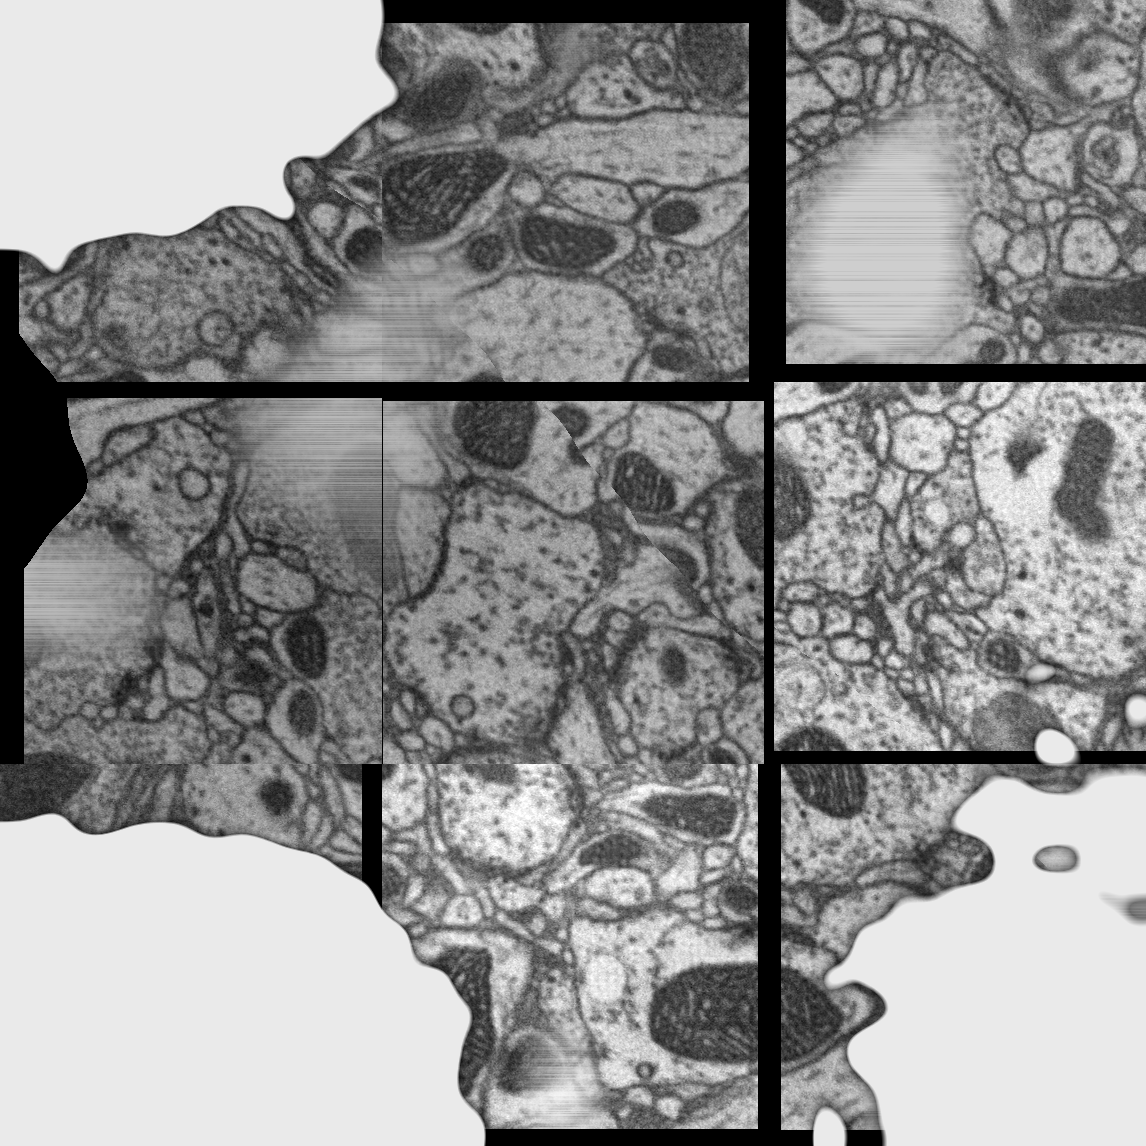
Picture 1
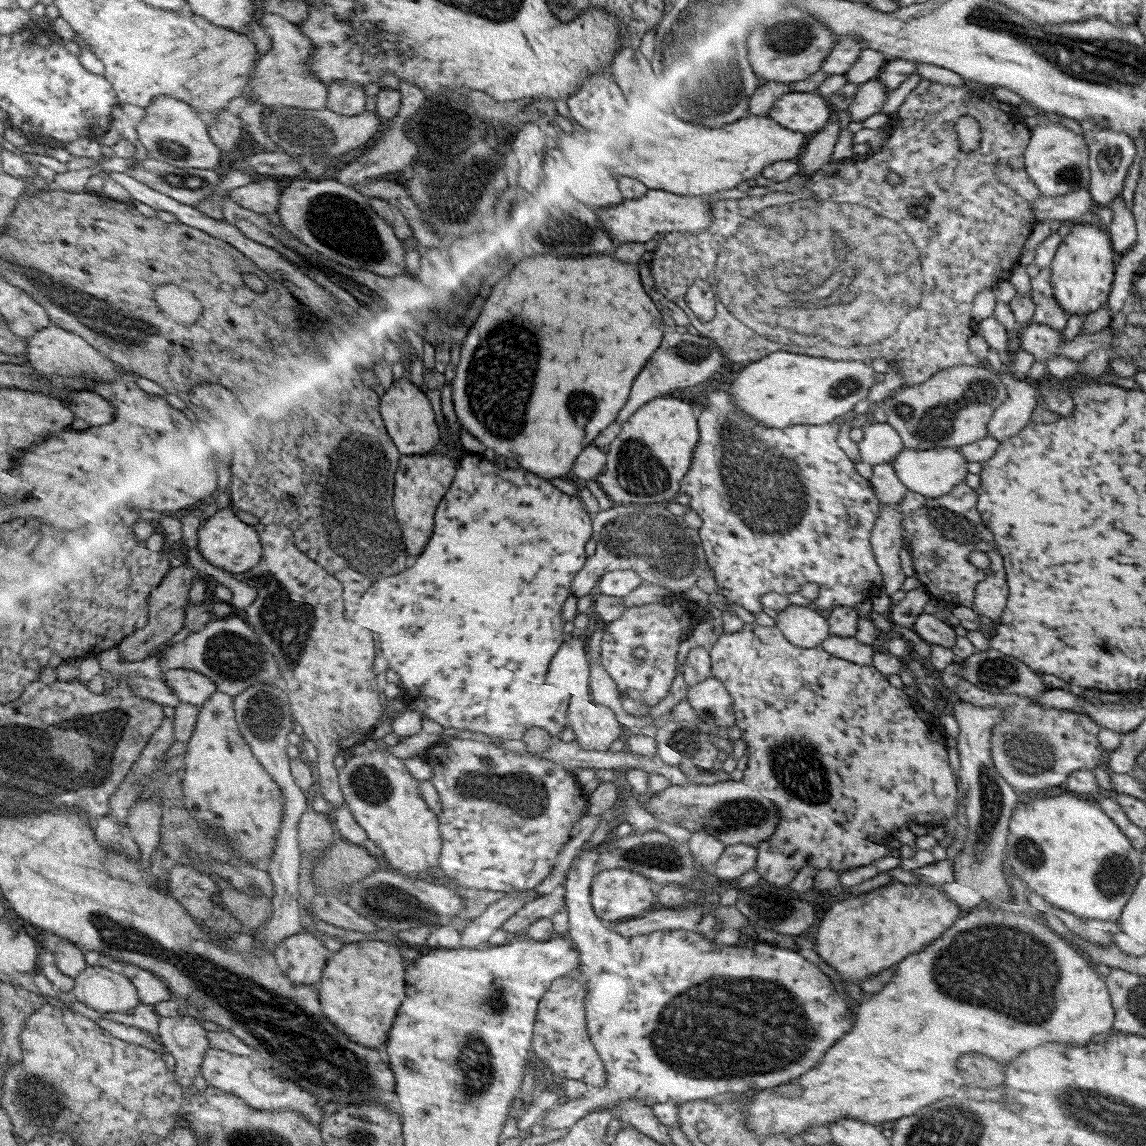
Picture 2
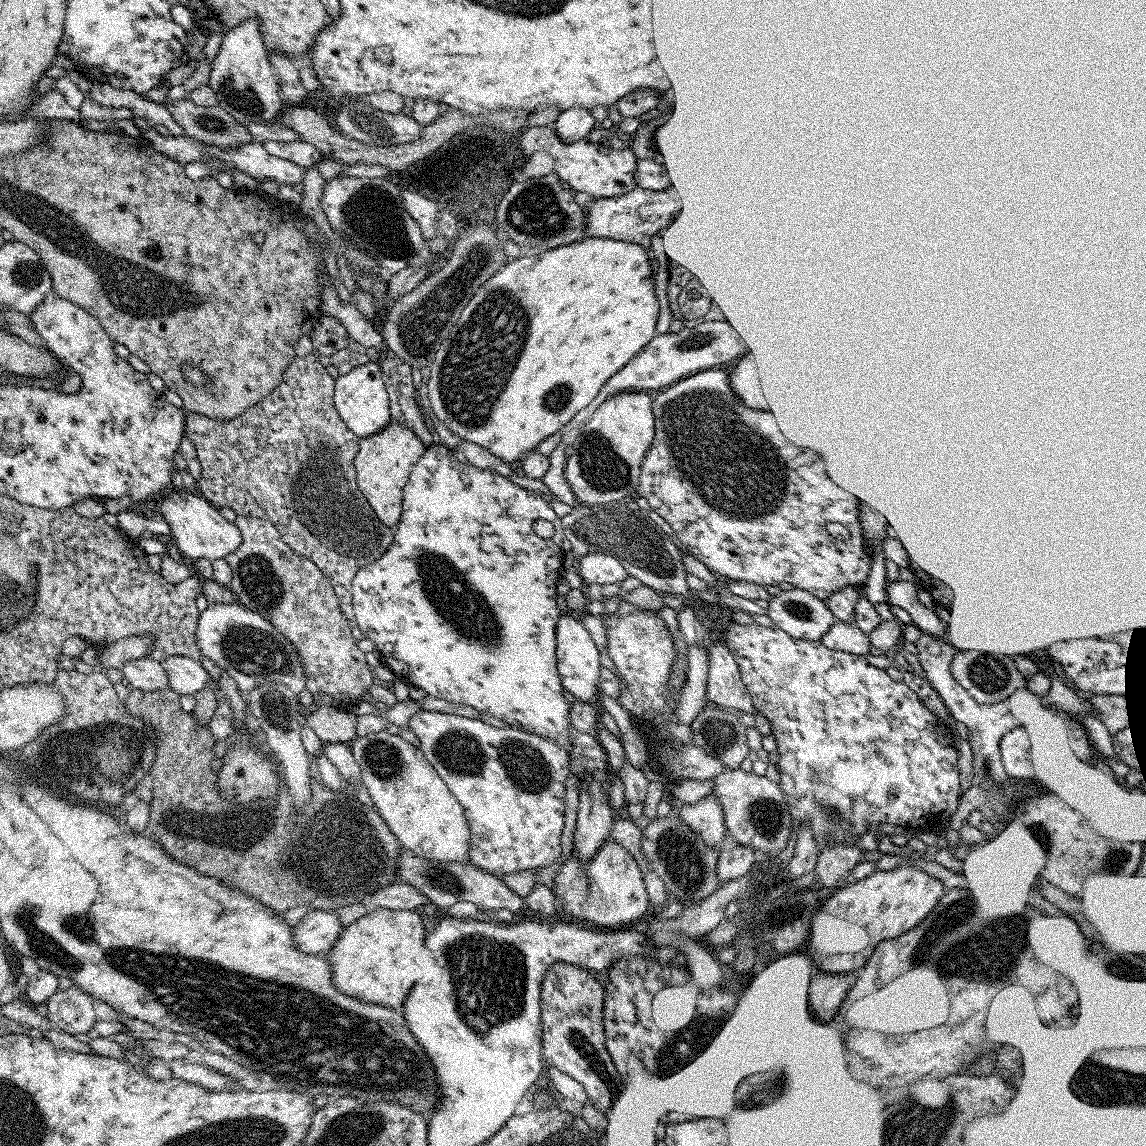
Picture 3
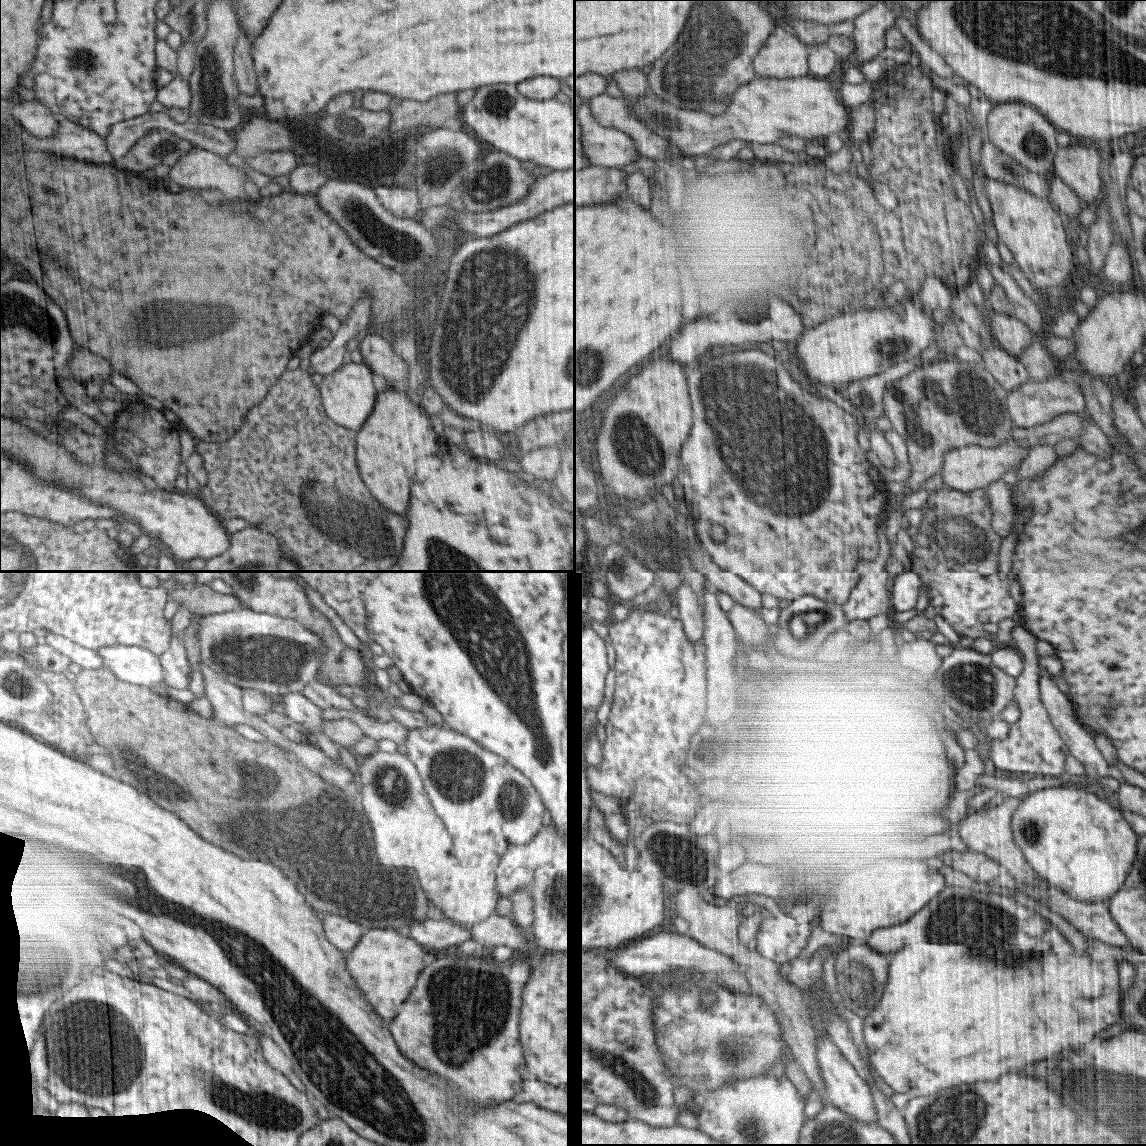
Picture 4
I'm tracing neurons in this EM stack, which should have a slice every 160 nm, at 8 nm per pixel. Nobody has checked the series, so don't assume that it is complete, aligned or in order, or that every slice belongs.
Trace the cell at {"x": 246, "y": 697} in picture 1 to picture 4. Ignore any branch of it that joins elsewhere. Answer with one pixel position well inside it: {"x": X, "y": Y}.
{"x": 134, "y": 664}

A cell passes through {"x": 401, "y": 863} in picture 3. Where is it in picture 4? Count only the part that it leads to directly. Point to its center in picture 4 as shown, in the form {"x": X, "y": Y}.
{"x": 495, "y": 931}

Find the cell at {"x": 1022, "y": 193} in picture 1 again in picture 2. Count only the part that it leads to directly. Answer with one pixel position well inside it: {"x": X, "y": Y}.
{"x": 1074, "y": 206}

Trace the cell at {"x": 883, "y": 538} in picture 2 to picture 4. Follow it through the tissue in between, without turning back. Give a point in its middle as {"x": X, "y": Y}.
{"x": 959, "y": 404}

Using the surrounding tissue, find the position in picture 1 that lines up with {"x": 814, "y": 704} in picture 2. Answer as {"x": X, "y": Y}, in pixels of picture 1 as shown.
{"x": 838, "y": 719}

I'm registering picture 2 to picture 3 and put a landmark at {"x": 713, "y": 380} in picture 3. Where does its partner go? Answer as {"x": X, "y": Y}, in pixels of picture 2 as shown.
{"x": 746, "y": 386}

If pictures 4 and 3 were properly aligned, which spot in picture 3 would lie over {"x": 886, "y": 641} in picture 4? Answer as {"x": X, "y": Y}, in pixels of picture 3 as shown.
{"x": 892, "y": 629}

